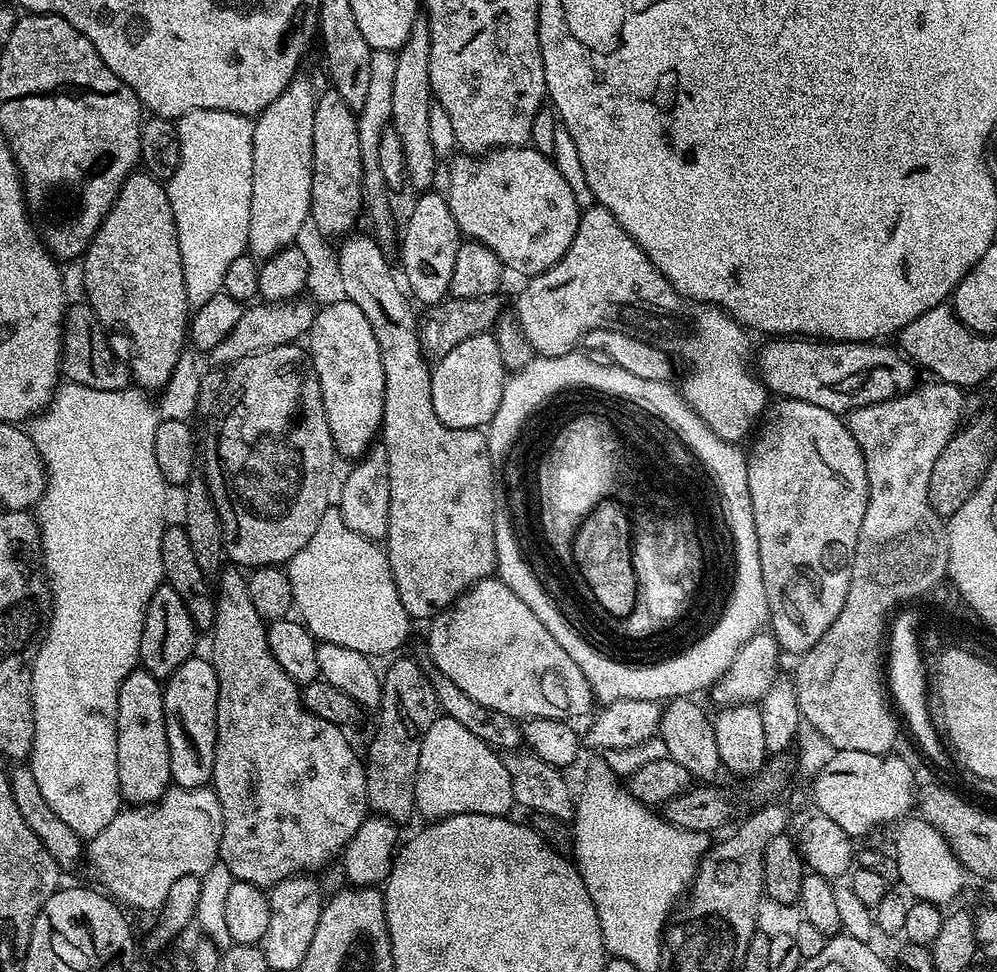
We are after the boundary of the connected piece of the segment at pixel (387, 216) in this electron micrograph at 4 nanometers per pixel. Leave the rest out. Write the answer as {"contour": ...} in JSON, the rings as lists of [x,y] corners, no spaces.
{"contour":[[[377,48],[370,58],[370,83],[366,93],[366,103],[356,117],[358,126],[358,150],[362,162],[362,194],[366,216],[372,219],[376,227],[374,239],[382,246],[388,246],[392,240],[392,231],[397,231],[398,222],[392,218],[392,200],[386,177],[382,174],[382,161],[378,158],[378,146],[382,146],[382,134],[391,125],[392,111],[390,105],[394,99],[394,73],[396,69],[395,51]]]}

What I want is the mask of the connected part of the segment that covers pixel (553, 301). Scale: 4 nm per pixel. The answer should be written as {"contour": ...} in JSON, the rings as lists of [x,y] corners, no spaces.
{"contour":[[[595,206],[581,211],[578,234],[574,234],[570,250],[566,250],[566,254],[562,254],[560,261],[550,266],[550,270],[531,277],[525,284],[528,285],[521,290],[516,300],[514,315],[533,353],[565,356],[583,341],[590,330],[599,328],[639,336],[668,353],[669,357],[688,363],[688,373],[684,381],[678,384],[678,391],[698,414],[698,418],[702,418],[702,422],[706,422],[706,426],[723,440],[743,441],[743,436],[757,427],[769,407],[770,393],[763,382],[759,380],[754,384],[754,374],[746,376],[746,372],[754,372],[746,370],[754,368],[754,344],[752,348],[753,337],[749,329],[729,316],[723,308],[685,299],[676,292],[674,286],[670,286],[667,278],[650,262],[648,255],[636,245],[634,238],[630,238],[630,234],[618,226],[618,218],[614,218],[610,210]]]}

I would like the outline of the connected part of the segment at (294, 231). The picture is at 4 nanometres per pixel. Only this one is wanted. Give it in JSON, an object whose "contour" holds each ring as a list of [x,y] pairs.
{"contour":[[[297,78],[289,82],[286,90],[282,90],[282,94],[278,94],[278,98],[274,98],[274,102],[270,102],[270,106],[266,106],[266,110],[262,110],[260,115],[255,117],[252,129],[254,130],[254,170],[252,171],[252,189],[250,190],[250,234],[248,235],[247,251],[251,255],[259,258],[261,261],[268,260],[274,254],[278,254],[278,250],[283,248],[291,248],[297,243],[296,235],[303,230],[304,224],[309,223],[310,213],[312,210],[312,151],[314,150],[314,106],[316,105],[317,89],[312,89],[312,84],[303,78]]]}

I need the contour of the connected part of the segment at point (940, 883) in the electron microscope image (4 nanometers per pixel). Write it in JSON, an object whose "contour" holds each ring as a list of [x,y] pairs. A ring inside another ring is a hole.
{"contour":[[[912,814],[899,821],[891,829],[894,855],[898,864],[898,874],[903,886],[913,892],[916,900],[925,900],[937,906],[945,906],[960,896],[964,888],[966,873],[952,847],[930,826],[930,822],[921,820],[919,815]]]}

